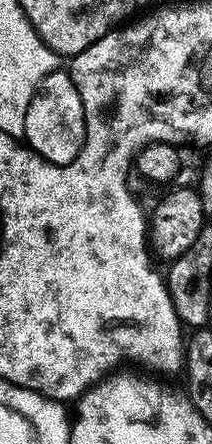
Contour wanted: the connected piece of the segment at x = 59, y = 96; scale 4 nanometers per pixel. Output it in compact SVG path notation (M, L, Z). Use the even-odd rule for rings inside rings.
M60 68L52 74L44 74L34 96L29 100L29 112L25 112L25 128L22 137L45 160L58 166L69 164L79 155L85 140L85 112L79 90L73 84L70 73Z

